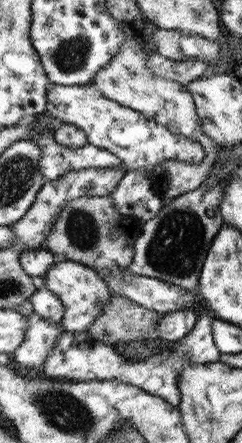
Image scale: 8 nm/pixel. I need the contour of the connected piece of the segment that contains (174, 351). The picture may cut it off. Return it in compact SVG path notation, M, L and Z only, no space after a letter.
M199 314L195 326L180 341L175 342L172 348L163 350L163 353L151 355L139 362L127 362L123 359L116 347L107 345L87 332L64 331L60 335L56 346L44 364L45 376L67 380L67 383L87 382L87 380L119 380L121 383L135 386L153 396L160 396L173 406L179 406L180 370L187 365L205 364L219 361L222 352L215 346L212 335L212 320L214 317Z

